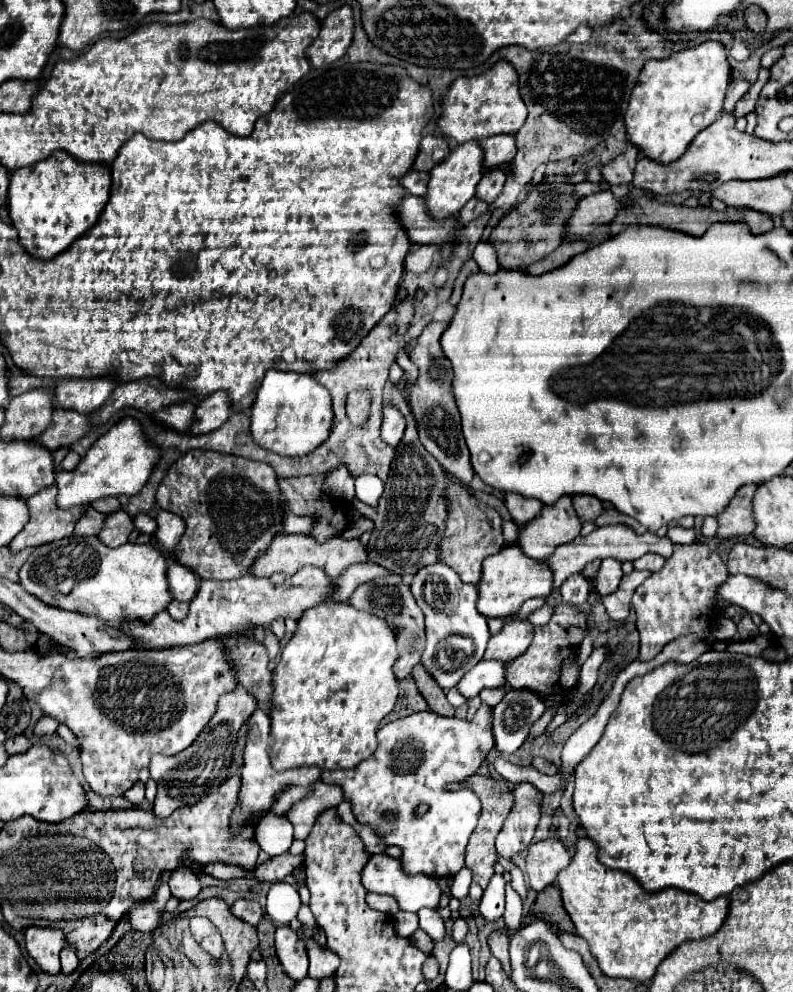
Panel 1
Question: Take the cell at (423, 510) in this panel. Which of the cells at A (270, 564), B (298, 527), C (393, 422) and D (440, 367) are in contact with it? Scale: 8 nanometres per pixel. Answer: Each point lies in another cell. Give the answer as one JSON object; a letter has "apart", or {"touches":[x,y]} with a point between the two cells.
{"A":{"touches":[366,553]},"B":"apart","C":{"touches":[403,434]},"D":{"touches":[427,450]}}

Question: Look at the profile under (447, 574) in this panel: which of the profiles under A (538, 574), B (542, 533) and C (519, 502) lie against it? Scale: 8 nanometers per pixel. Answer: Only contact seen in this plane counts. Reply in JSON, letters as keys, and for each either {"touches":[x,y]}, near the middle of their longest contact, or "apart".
{"A":{"touches":[476,603]},"B":"apart","C":"apart"}

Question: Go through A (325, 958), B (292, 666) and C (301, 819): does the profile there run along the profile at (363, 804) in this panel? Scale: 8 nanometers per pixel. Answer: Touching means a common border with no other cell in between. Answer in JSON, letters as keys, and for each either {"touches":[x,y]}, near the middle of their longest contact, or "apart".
{"A":"apart","B":{"touches":[362,761]},"C":{"touches":[334,784]}}

